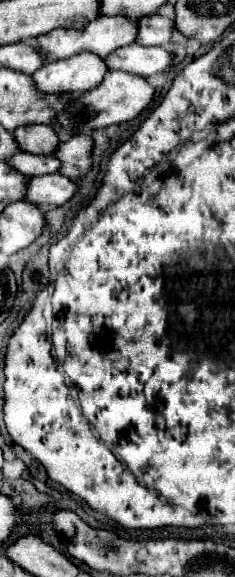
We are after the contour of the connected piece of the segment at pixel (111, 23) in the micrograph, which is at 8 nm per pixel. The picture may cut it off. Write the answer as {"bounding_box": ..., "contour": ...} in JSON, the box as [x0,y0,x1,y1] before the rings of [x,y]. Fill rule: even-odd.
{"bounding_box":[36,16,138,60],"contour":[[[98,16],[96,20],[88,22],[84,28],[70,28],[70,30],[52,30],[46,36],[36,38],[40,44],[40,52],[46,56],[46,60],[60,60],[60,58],[70,58],[82,50],[96,52],[98,56],[106,58],[108,54],[116,52],[118,48],[130,46],[138,40],[138,18],[128,18],[128,16]]]}

